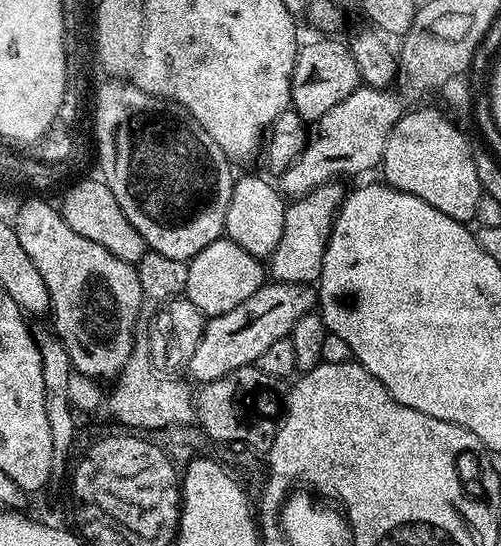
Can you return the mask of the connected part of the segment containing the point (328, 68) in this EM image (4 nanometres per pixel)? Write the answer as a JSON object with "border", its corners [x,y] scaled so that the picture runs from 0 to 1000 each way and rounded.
{"border":[[[665,66],[635,71],[635,77],[617,77],[611,84],[607,79],[595,90],[581,147],[581,198],[597,205],[611,227],[631,227],[647,209],[661,205],[661,198],[669,198],[669,190],[677,190],[677,183],[693,183],[693,176],[723,156],[721,134],[695,82],[687,75],[671,77],[675,71]]]}

